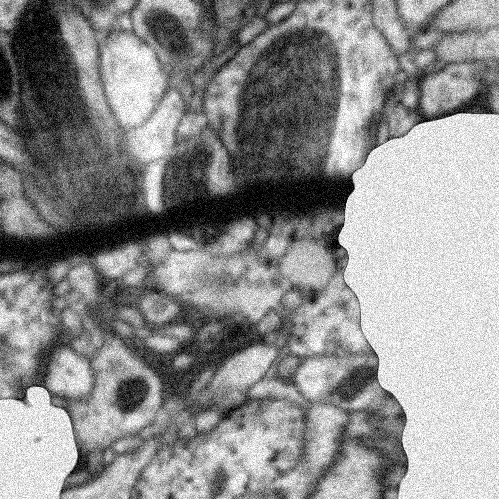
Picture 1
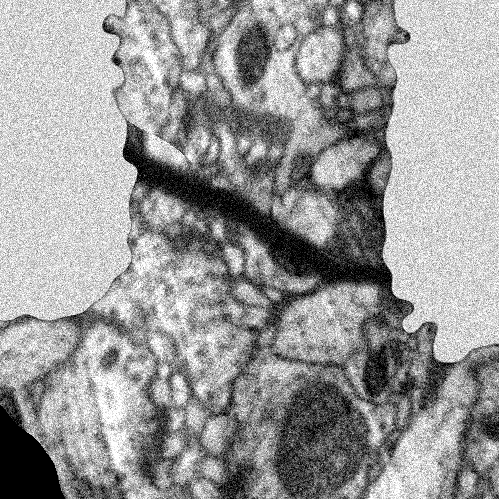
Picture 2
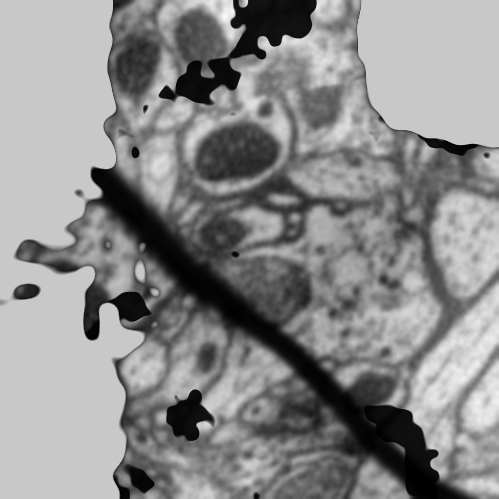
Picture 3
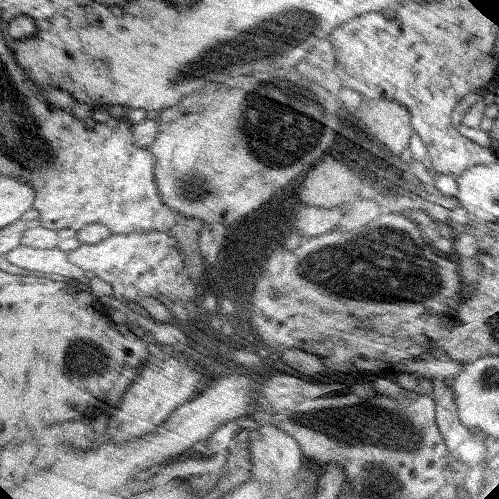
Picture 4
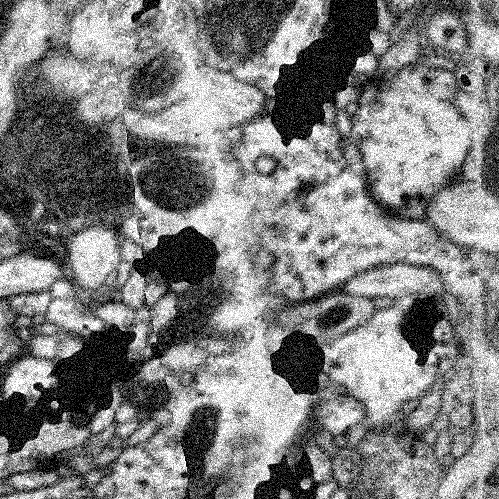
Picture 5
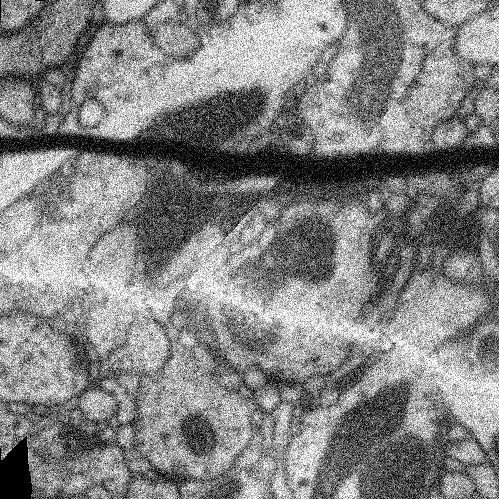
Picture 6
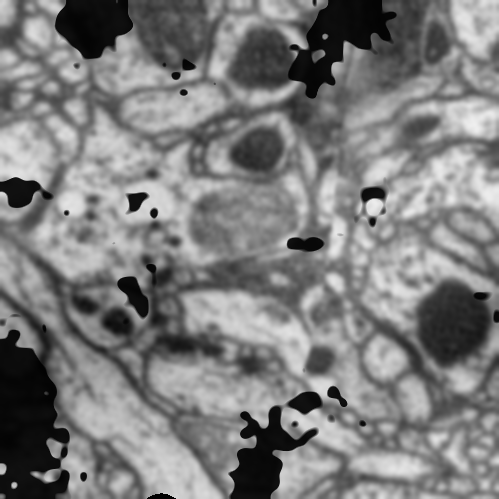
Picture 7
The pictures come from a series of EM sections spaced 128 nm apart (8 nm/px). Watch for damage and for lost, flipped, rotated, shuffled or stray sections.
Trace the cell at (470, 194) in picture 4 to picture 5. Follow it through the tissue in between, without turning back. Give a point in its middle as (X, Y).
(31, 377)

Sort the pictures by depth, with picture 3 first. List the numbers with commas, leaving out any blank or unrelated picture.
3, 7, 1, 5, 2, 6, 4

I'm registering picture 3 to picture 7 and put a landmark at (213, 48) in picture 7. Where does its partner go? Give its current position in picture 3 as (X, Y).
(280, 119)

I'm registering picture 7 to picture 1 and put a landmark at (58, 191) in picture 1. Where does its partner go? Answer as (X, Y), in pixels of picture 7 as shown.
(401, 103)

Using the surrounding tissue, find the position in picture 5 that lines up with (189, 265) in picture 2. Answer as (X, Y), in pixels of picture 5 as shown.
(280, 206)

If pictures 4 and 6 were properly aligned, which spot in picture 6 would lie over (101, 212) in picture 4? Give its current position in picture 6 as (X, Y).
(417, 122)

